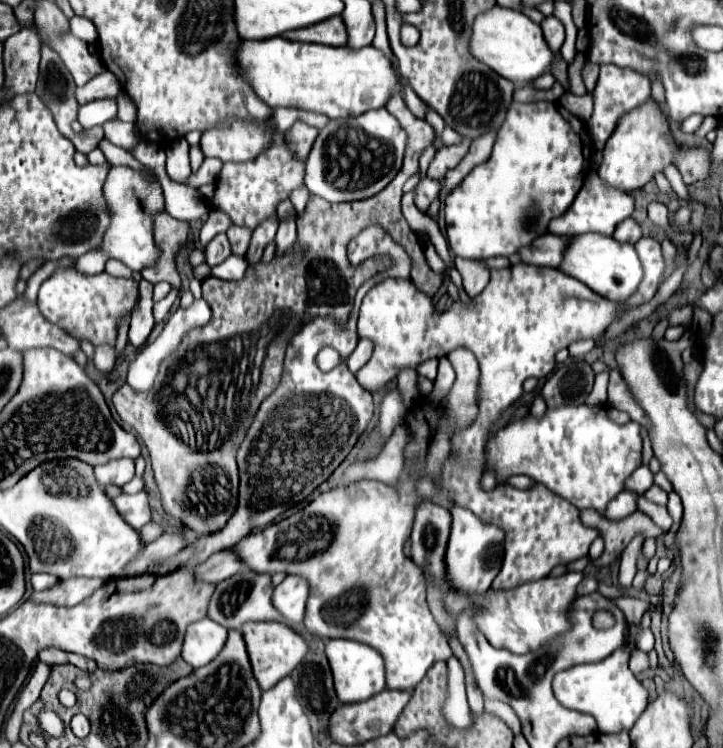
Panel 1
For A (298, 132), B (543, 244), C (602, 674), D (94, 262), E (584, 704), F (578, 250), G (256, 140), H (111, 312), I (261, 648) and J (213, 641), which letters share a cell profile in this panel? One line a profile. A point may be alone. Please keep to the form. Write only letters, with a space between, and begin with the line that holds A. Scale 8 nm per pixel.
A
B
C E
D
F
G
H
I
J

